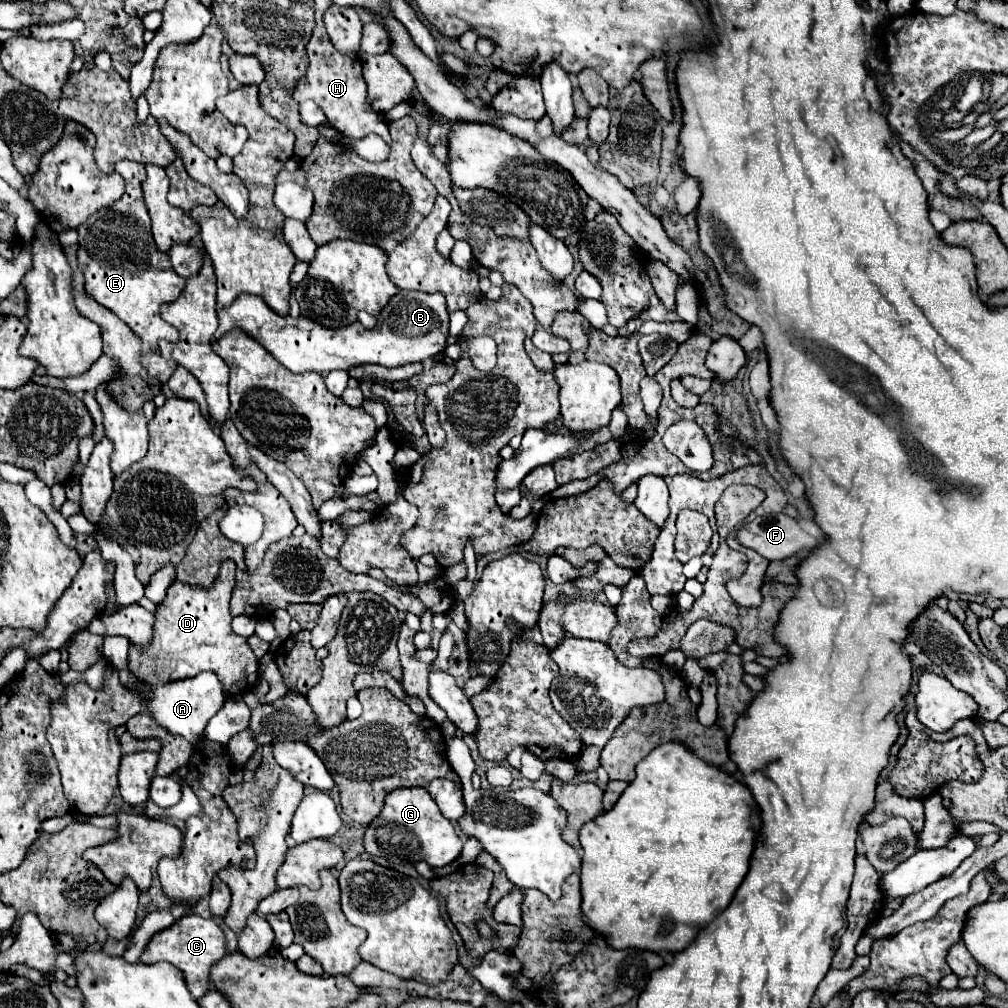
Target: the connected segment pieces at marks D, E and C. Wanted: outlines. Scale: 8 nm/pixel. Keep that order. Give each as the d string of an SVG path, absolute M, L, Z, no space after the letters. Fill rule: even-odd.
M222 561L218 581L212 589L198 589L196 585L184 585L174 581L168 587L166 599L156 609L154 639L146 651L130 645L128 665L146 683L170 683L188 677L196 677L202 671L214 671L222 681L226 697L242 697L252 691L258 679L258 657L248 647L246 639L232 631L232 615L228 611L230 593L234 587L234 561Z
M118 161L116 171L124 177L126 191L112 205L110 213L96 213L92 217L94 225L80 225L78 231L78 263L86 279L86 293L96 299L102 307L118 315L140 339L142 351L150 377L166 383L176 369L174 359L164 359L160 355L158 341L166 339L170 343L178 341L178 331L160 317L160 305L178 299L184 289L184 279L178 277L170 265L166 253L158 251L150 231L150 215L144 205L140 183L146 177L142 163ZM90 227L90 229L88 229Z
M192 913L192 915L184 915L182 919L178 919L170 929L156 933L154 939L150 941L150 945L146 947L144 955L140 957L140 961L148 963L148 965L160 963L160 961L176 965L184 973L190 993L196 999L200 999L202 995L206 995L212 989L212 981L210 981L212 965L218 963L226 955L228 955L228 951L226 951L224 931L212 919L204 919L196 913Z

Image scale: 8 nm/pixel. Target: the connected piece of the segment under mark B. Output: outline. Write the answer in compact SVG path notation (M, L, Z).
M400 291L388 305L380 311L378 323L374 329L364 329L362 323L352 323L344 329L322 329L322 325L300 317L280 317L260 297L242 295L228 309L218 311L220 325L216 329L216 339L220 339L230 329L242 329L254 337L262 347L266 347L284 367L292 373L330 373L334 369L350 371L358 365L384 365L384 367L402 367L408 363L422 363L428 357L436 357L446 349L450 337L450 317L448 317L446 299L442 293L424 293L424 291Z

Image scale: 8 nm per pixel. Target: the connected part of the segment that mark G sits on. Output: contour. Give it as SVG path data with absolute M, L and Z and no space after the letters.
M422 787L394 789L386 797L386 805L364 835L364 847L374 857L386 857L390 863L416 863L426 861L430 867L444 867L460 857L464 843L460 841L454 825L440 813L430 793Z

